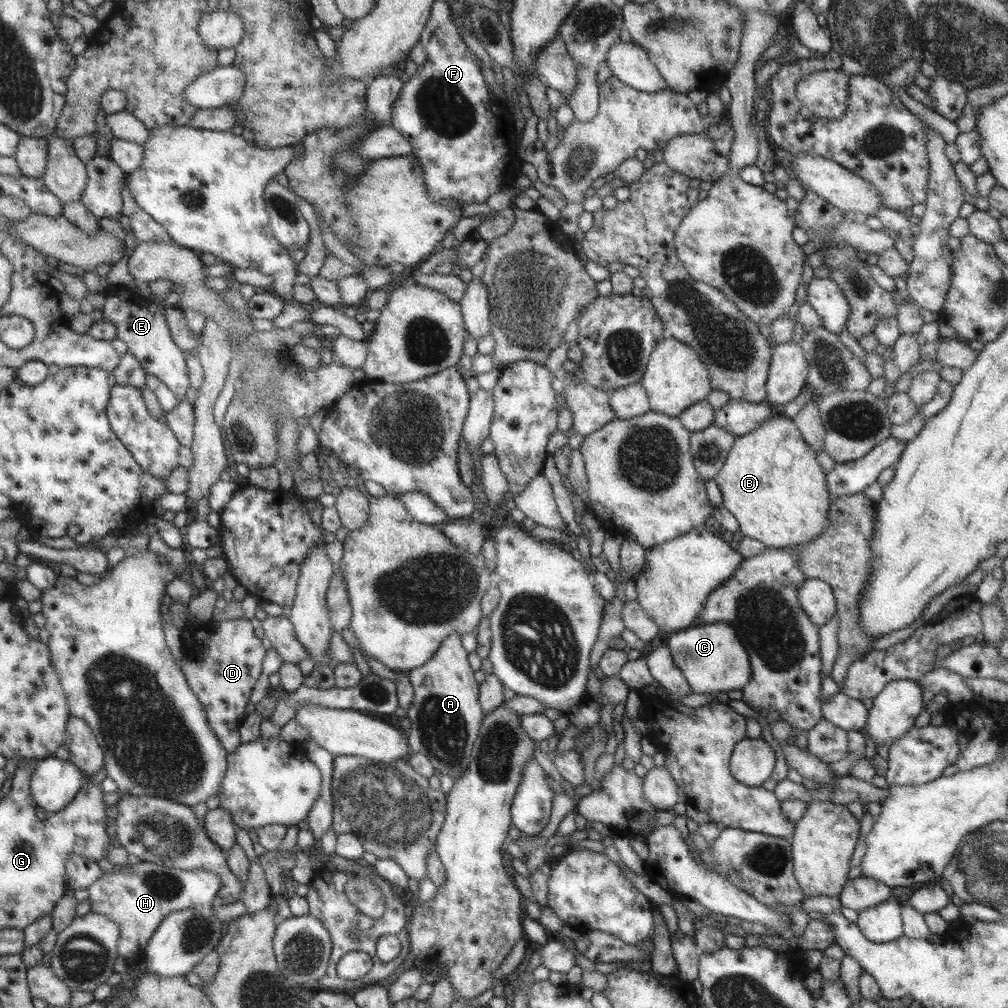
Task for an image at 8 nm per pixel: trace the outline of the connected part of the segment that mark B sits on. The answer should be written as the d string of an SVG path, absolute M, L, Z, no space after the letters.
M777 414L762 422L753 432L738 436L727 453L725 463L712 480L721 492L723 507L737 520L739 532L761 542L766 548L804 546L817 539L830 526L830 500L825 486L825 472L817 463L816 453L805 444L791 418Z

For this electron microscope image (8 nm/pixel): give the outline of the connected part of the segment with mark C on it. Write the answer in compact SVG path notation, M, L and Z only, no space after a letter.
M725 622L695 624L667 634L666 647L673 664L679 668L692 692L723 697L729 690L743 688L750 680L747 651L733 627Z

